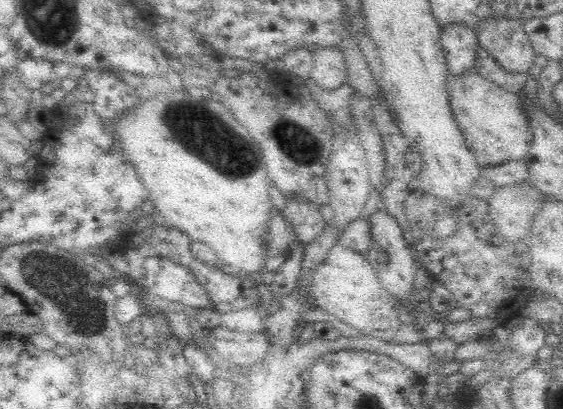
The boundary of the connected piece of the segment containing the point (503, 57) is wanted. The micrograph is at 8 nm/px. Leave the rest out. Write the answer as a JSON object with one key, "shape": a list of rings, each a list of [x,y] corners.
{"shape":[[[497,16],[479,21],[476,37],[478,46],[505,71],[528,73],[538,68],[538,56],[521,21]]]}

